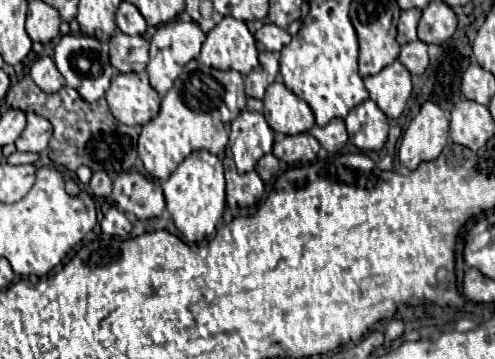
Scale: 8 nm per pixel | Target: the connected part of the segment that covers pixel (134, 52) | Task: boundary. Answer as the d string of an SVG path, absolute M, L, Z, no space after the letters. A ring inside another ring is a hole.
M117 31L109 41L111 65L121 73L145 71L147 61L149 61L147 53L149 53L149 43L139 35L131 37Z

